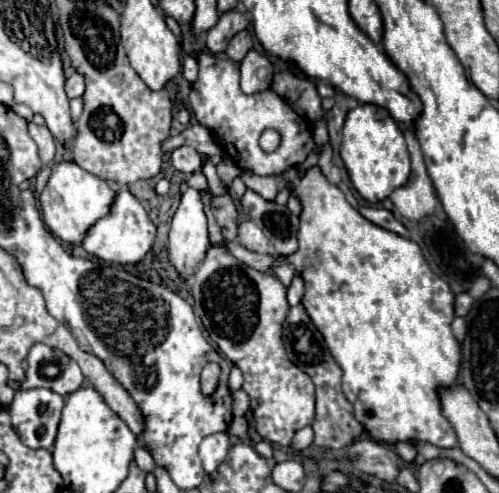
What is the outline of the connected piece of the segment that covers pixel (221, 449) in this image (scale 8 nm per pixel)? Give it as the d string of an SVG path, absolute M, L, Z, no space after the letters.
M218 432L212 436L206 436L200 444L200 458L202 458L202 466L208 474L212 474L218 464L224 460L224 456L228 454L230 448L230 436L228 432Z

